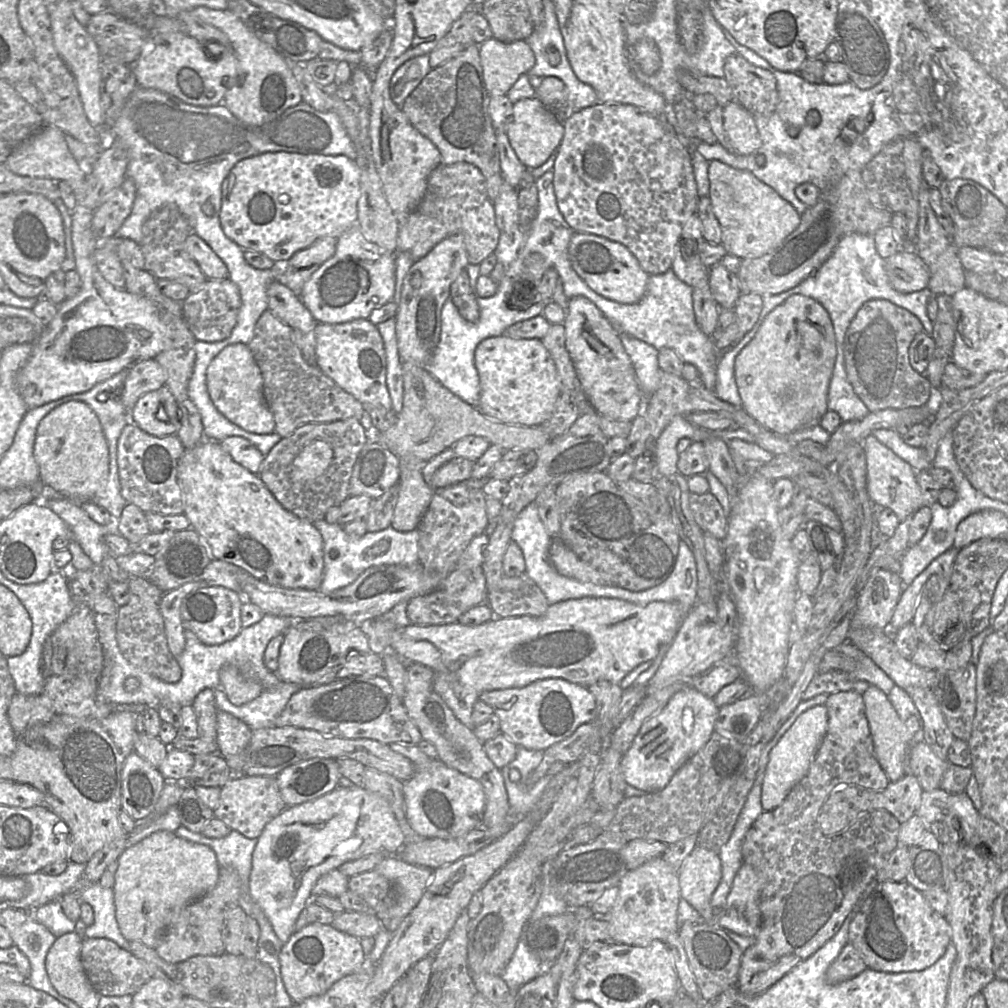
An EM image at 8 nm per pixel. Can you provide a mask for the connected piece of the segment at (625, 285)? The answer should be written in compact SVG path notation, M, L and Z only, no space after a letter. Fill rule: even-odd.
M575 232L568 253L574 270L599 295L622 304L638 303L645 295L649 274L623 244L599 235Z

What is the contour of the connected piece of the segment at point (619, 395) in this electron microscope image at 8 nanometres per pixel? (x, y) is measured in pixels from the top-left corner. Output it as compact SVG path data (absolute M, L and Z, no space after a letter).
M583 296L569 300L564 327L566 349L581 387L595 411L611 420L633 422L642 413L644 395L629 355L621 343L620 332L592 301Z

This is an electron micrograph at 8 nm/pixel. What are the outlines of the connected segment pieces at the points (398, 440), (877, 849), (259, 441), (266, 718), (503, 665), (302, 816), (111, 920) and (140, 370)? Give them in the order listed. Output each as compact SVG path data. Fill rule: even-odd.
M403 362L402 375L403 407L396 416L396 422L384 432L377 432L372 426L367 430L370 443L378 442L384 445L401 460L428 462L467 436L483 437L491 445L497 445L504 451L538 451L552 440L542 426L505 424L487 417L477 407L471 406L444 387L425 367Z
M855 691L833 693L824 705L828 712L828 728L807 774L792 788L782 804L760 814L747 831L742 844L743 862L764 876L759 900L761 928L755 943L742 955L738 976L738 989L747 997L764 993L828 942L840 930L866 886L876 878L898 847L900 823L884 809L861 814L846 831L834 835L822 832L818 817L823 803L833 790L857 785L878 791L885 789L890 782L875 756L862 695Z
M140 86L127 99L111 128L110 138L119 139L126 147L129 157L126 177L131 178L136 185L131 213L116 236L128 238L140 245L144 222L160 207L175 204L188 219L192 232L204 240L225 263L228 278L239 289L241 306L230 336L218 342L195 342L196 357L188 383L188 396L201 415L204 439L220 442L230 436L239 436L250 441L266 456L282 437L276 432L250 433L229 421L213 404L206 384L208 365L218 353L228 345L248 345L251 341L258 319L268 309L267 287L273 281L279 281L280 276L280 266L261 270L249 265L244 258L244 249L223 232L219 219L222 183L239 161L266 152L345 155L355 160L355 146L336 113L320 112L304 101L286 109L267 124L251 127L238 120L224 103L210 107L193 106L159 90ZM206 202L213 205L214 213L211 216L202 211L202 205Z
M281 681L275 688L263 690L258 697L241 706L232 704L223 689L218 687L214 689L215 704L218 710L242 720L252 731L273 728L290 697L301 687L296 683Z
M584 597L580 599L571 599L563 602L552 604L548 607L547 611L539 616L519 616L511 618L494 618L486 623L478 626L466 626L459 623L451 623L444 625L415 625L410 624L405 627L405 633L415 640L425 640L432 643L440 652L444 670L434 672L432 678L433 690L441 696L447 706L452 710L456 718L466 726L472 727L472 711L473 706L479 696L484 691L501 690L507 688L520 688L527 686L535 681L547 678L561 678L569 682L580 684L586 687L606 680L613 684L620 685L622 679L629 674L634 668L641 663L649 660L654 660L658 655L660 648L663 645L670 645L674 640L684 618L687 614L684 613L684 607L675 602L653 601L646 605L637 605L625 600L616 598L594 598Z
M356 785L337 786L317 799L286 807L267 823L257 839L252 855L252 870L249 878L250 895L263 910L275 934L284 944L293 934L294 924L299 914L312 900L312 888L322 875L337 869L346 862L369 854L397 855L403 846L404 835L385 798Z
M99 882L90 884L82 889L80 901L91 905L94 910L94 923L85 927L82 936L106 938L128 950L129 941L121 934L116 919L113 889L102 887Z
M144 360L127 370L122 389L117 389L112 397L119 397L127 411L131 411L137 400L147 392L165 386L167 373L155 360Z

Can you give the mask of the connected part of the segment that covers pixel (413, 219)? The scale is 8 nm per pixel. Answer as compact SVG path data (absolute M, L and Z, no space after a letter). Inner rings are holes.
M467 162L440 164L428 176L424 198L405 223L399 226L397 251L407 252L417 261L445 238L461 234L468 262L480 265L496 250L500 233L494 206L487 194L485 177L479 168Z

